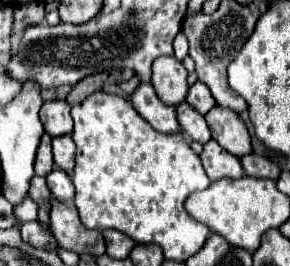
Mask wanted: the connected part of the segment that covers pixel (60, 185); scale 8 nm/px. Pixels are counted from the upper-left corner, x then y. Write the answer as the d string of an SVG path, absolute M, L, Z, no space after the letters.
M54 168L46 176L46 180L48 180L48 188L56 200L60 200L60 202L72 202L74 200L74 184L66 172L62 172L60 168Z

